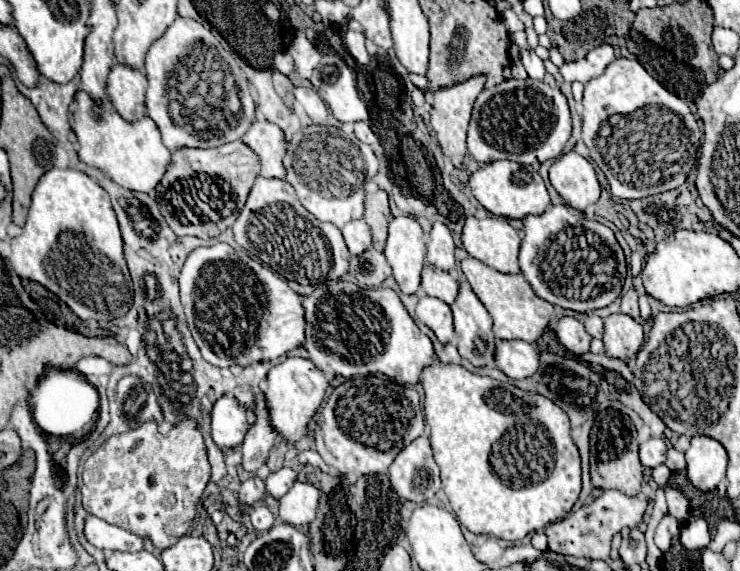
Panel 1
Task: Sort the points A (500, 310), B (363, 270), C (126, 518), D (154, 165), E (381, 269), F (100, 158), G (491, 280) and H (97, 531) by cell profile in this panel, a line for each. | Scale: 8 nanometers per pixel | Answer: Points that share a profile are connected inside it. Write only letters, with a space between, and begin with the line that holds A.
A G
B E
C
D F
H

